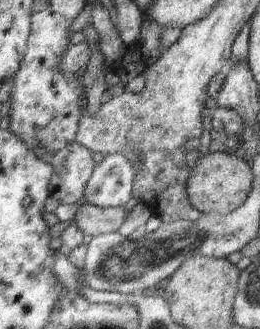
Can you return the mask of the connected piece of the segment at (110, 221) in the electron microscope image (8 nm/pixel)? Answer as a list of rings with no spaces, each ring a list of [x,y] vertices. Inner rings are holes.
[[[87,202],[80,204],[74,219],[85,235],[96,237],[120,231],[124,221],[128,219],[129,210],[124,209],[124,206],[102,208]]]

